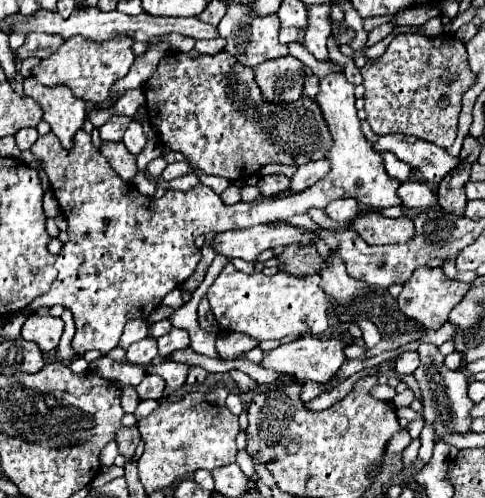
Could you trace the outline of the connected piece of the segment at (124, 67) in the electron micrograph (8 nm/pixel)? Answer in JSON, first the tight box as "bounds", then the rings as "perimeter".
{"bounds":[30,35,136,103],"perimeter":[[[78,35],[78,37],[68,39],[62,47],[58,47],[58,51],[52,57],[42,59],[40,65],[36,65],[30,71],[30,75],[46,87],[66,85],[72,89],[72,93],[78,99],[100,103],[100,101],[108,99],[112,85],[118,79],[126,77],[130,65],[134,63],[136,55],[132,51],[132,43],[134,43],[134,39],[128,39],[128,35],[110,39],[110,41],[90,41],[90,39],[84,39]]]}

